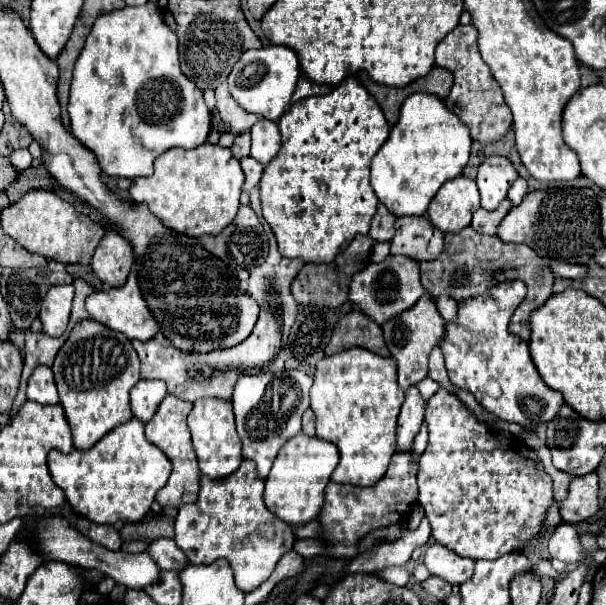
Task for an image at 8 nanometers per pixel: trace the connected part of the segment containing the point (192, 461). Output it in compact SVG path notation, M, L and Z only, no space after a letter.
M166 394L162 404L158 406L154 418L146 424L146 438L148 438L148 442L158 446L170 458L170 462L174 466L174 470L170 474L170 480L156 494L156 502L164 504L164 506L182 506L182 504L190 504L190 502L198 500L200 470L198 470L194 448L192 448L190 430L186 426L186 416L190 414L190 410L192 410L190 402L184 402L184 400L176 398L176 396L172 396L172 394Z

